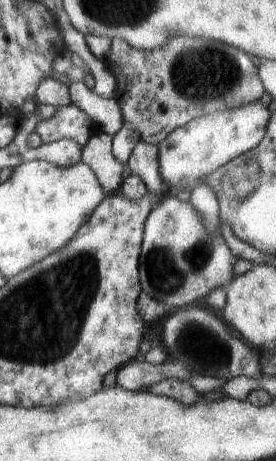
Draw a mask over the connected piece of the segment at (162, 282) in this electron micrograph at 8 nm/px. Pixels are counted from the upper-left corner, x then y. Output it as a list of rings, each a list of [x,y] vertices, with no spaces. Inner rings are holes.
[[[173,193],[164,195],[159,205],[150,211],[150,214],[147,216],[146,222],[144,223],[143,241],[139,254],[140,258],[138,261],[138,274],[141,291],[145,295],[148,295],[155,301],[164,303],[170,310],[182,309],[191,305],[197,305],[198,299],[204,299],[204,297],[206,297],[206,295],[208,295],[208,293],[211,293],[214,289],[224,288],[225,285],[233,279],[233,273],[235,272],[233,266],[235,265],[235,261],[238,259],[238,257],[232,255],[231,251],[227,247],[225,239],[220,232],[217,232],[216,234],[208,234],[205,229],[206,227],[201,223],[199,216],[196,214],[196,211],[190,206],[189,202],[179,201]]]

